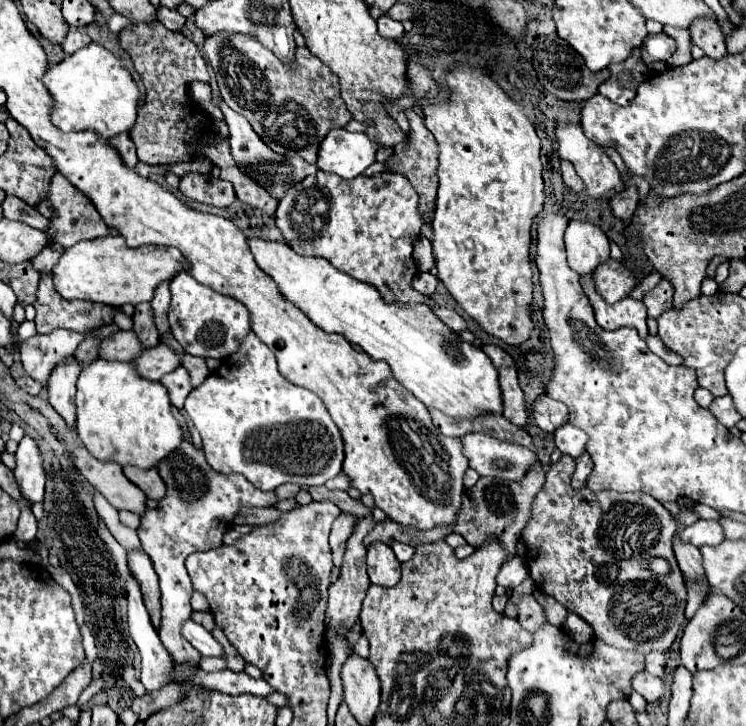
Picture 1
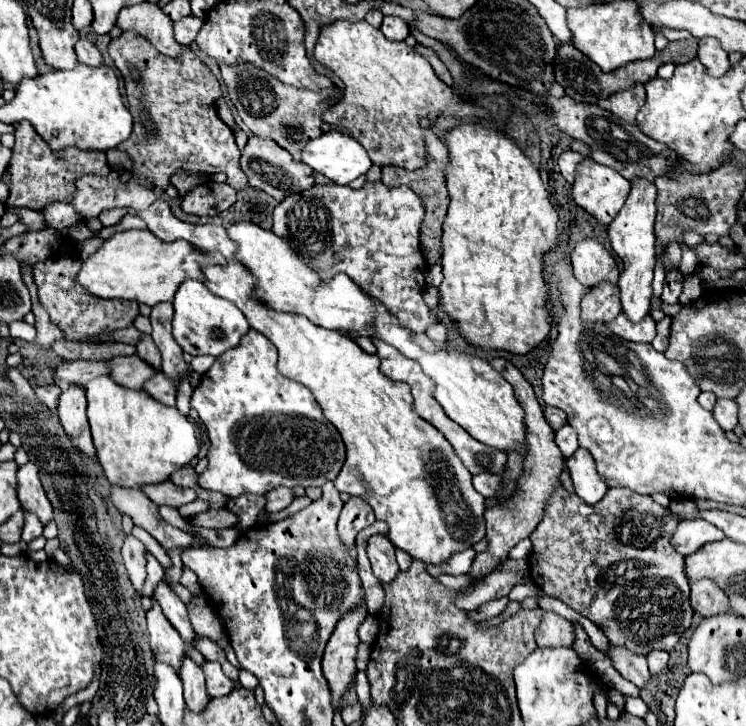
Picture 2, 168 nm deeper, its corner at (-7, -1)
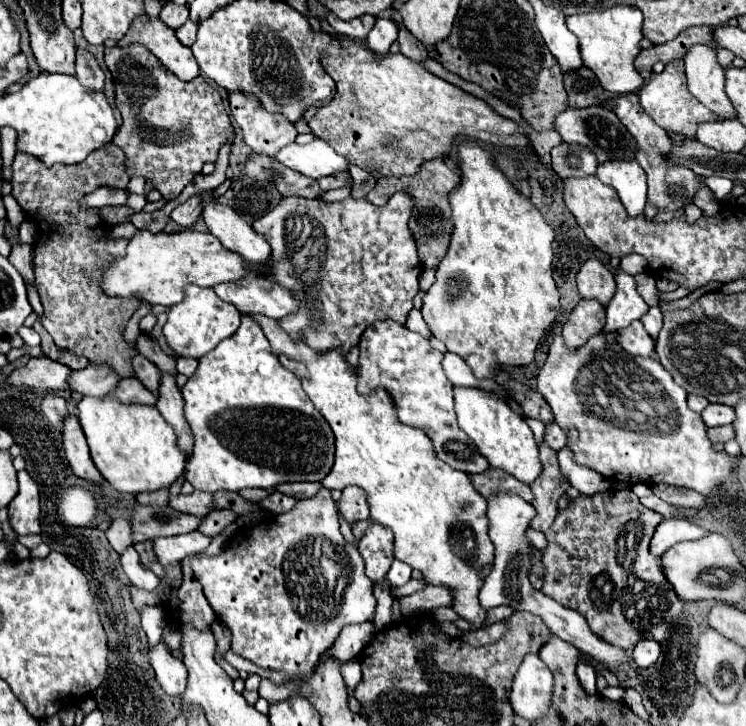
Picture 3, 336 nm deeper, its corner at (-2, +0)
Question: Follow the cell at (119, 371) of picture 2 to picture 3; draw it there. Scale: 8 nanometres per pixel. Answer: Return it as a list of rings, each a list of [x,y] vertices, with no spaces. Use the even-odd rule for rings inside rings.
[[[87,365],[81,371],[71,371],[71,377],[67,379],[67,383],[73,393],[105,397],[109,391],[117,387],[119,379],[121,377],[107,365]]]

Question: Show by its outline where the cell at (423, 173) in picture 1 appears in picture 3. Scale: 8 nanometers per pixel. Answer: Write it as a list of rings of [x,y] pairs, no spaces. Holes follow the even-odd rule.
[[[431,161],[431,163],[425,163],[419,169],[419,173],[413,177],[399,177],[399,179],[383,177],[383,179],[379,179],[377,185],[369,191],[369,195],[365,199],[371,201],[373,205],[385,205],[393,193],[407,191],[407,195],[413,197],[413,205],[415,205],[415,213],[411,215],[409,229],[415,239],[419,259],[421,259],[423,267],[435,269],[449,249],[449,241],[451,241],[451,233],[453,233],[449,193],[459,185],[459,181],[461,181],[461,177],[455,175],[455,171],[445,161]]]

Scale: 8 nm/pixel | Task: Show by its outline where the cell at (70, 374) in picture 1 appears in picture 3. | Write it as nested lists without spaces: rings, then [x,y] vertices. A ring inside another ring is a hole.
[[[69,415],[63,421],[63,449],[65,449],[67,461],[77,477],[81,477],[89,483],[95,483],[95,485],[103,483],[103,477],[99,477],[99,471],[95,469],[95,465],[89,457],[87,441],[83,437],[83,429],[75,415]]]

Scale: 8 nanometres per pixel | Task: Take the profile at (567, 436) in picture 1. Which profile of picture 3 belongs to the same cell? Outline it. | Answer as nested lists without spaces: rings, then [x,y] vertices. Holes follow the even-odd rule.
[[[557,423],[545,425],[545,443],[547,443],[551,449],[559,451],[559,449],[565,447],[565,443],[567,443],[567,435],[565,435],[565,431],[563,431]]]

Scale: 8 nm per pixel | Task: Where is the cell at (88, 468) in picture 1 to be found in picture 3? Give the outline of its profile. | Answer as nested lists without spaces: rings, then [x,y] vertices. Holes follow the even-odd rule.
[[[199,531],[187,533],[187,535],[175,535],[175,537],[159,537],[155,539],[155,553],[163,565],[181,561],[185,555],[199,553],[207,549],[211,543],[211,537],[201,535]]]

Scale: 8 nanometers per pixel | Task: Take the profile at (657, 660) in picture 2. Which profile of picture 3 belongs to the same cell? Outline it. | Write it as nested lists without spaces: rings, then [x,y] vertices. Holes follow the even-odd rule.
[[[651,639],[637,641],[637,645],[633,647],[633,659],[635,659],[635,663],[639,667],[653,665],[659,659],[659,653],[661,653],[659,643],[657,641],[651,641]]]

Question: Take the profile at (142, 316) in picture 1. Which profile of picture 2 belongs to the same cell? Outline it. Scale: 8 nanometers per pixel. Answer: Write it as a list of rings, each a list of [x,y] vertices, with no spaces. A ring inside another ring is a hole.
[[[142,334],[140,342],[136,344],[136,352],[138,352],[140,358],[144,358],[144,360],[146,360],[148,364],[152,364],[154,368],[160,368],[162,356],[160,356],[160,350],[154,346],[150,334]]]

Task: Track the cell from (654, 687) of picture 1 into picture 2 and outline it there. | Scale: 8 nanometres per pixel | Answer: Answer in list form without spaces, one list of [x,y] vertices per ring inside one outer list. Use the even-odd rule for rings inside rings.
[[[610,646],[608,656],[612,658],[614,668],[638,688],[646,688],[650,684],[650,672],[646,666],[646,656],[638,656],[626,648]]]

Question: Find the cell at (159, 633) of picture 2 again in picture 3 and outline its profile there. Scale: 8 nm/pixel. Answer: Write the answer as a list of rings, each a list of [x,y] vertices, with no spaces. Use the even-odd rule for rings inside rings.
[[[163,643],[149,651],[149,659],[163,691],[171,697],[179,697],[187,687],[187,669],[183,661],[175,659]]]

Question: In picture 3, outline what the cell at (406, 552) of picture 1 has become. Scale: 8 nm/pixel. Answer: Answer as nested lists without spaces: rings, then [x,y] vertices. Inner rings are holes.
[[[393,561],[389,573],[385,575],[385,579],[391,583],[391,585],[405,585],[409,579],[411,579],[411,567],[401,563],[401,561]]]

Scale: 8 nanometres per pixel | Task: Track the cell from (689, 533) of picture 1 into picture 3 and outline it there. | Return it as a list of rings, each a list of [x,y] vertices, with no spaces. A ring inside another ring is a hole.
[[[663,519],[651,537],[651,553],[659,557],[679,541],[693,541],[703,535],[707,535],[707,531],[687,519]]]

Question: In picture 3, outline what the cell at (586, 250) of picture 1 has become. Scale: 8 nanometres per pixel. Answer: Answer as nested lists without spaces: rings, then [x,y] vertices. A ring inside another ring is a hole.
[[[589,259],[577,273],[577,289],[583,299],[597,299],[607,305],[615,295],[615,277],[603,263]]]

